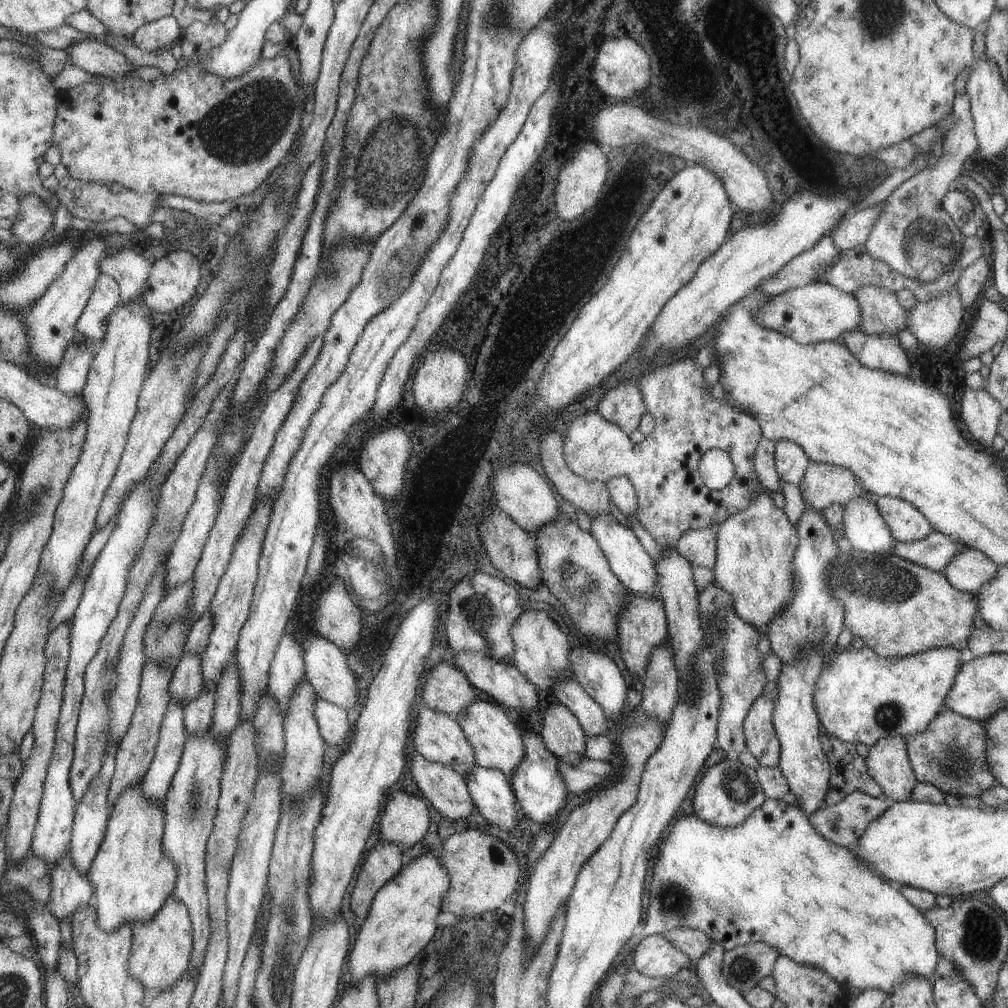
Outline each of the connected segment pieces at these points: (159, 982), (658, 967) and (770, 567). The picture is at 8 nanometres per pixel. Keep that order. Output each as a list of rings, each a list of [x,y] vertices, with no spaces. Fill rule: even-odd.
[[[171,895],[151,920],[146,923],[139,921],[133,929],[130,975],[139,979],[147,989],[170,989],[190,967],[194,950],[194,924],[190,908]]]
[[[661,933],[647,935],[634,947],[631,968],[649,978],[667,979],[681,968],[692,968],[692,962],[683,951],[675,948]]]
[[[761,488],[749,507],[734,512],[715,527],[716,561],[711,568],[714,583],[734,598],[734,612],[763,636],[770,620],[794,596],[791,562],[798,546],[798,534],[768,494]]]

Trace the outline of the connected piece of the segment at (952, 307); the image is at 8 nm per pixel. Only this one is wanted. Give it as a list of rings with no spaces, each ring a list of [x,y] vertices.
[[[955,286],[931,300],[918,301],[906,311],[905,328],[911,331],[923,348],[935,351],[955,340],[964,313]]]

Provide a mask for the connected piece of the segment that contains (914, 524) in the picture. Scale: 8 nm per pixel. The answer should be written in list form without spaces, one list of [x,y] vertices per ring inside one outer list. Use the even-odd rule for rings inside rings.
[[[888,496],[872,499],[895,541],[918,541],[933,530],[926,516],[909,502]]]

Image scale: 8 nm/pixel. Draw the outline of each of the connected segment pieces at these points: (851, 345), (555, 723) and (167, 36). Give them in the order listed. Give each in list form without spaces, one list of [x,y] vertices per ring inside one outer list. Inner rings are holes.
[[[855,328],[843,333],[839,342],[867,368],[909,376],[907,355],[896,335],[867,335]]]
[[[555,700],[549,702],[545,710],[541,737],[557,761],[574,765],[585,758],[587,736],[583,734],[579,720],[570,709]]]
[[[167,15],[139,27],[134,34],[133,42],[137,48],[151,52],[173,46],[177,40],[181,40],[181,36],[183,30],[179,27],[177,18]]]

